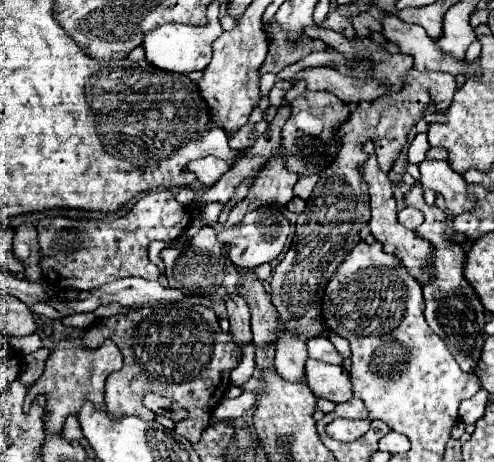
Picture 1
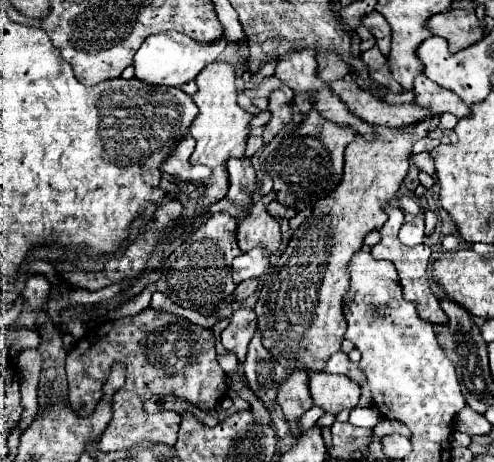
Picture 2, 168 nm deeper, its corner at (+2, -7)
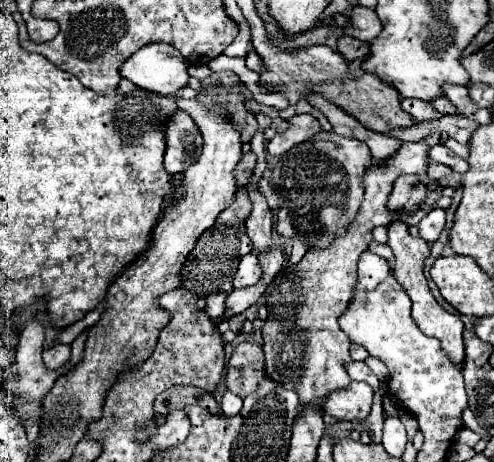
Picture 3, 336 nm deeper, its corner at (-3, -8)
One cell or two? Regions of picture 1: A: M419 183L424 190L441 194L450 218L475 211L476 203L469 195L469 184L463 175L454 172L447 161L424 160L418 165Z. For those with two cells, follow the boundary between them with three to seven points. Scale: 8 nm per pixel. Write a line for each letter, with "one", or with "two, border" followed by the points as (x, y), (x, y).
A: one

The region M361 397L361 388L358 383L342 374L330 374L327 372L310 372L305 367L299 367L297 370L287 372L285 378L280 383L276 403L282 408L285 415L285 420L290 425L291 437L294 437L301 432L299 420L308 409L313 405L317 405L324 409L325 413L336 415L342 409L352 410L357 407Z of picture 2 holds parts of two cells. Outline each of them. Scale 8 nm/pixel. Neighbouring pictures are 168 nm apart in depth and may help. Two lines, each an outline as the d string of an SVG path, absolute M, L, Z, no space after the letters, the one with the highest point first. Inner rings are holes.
M305 367L287 372L280 383L276 403L282 408L285 420L290 425L291 437L301 432L299 420L308 409L313 407L313 401L309 390L310 371Z
M310 372L309 390L313 405L324 409L325 413L336 415L342 409L357 407L361 397L358 383L342 374Z

